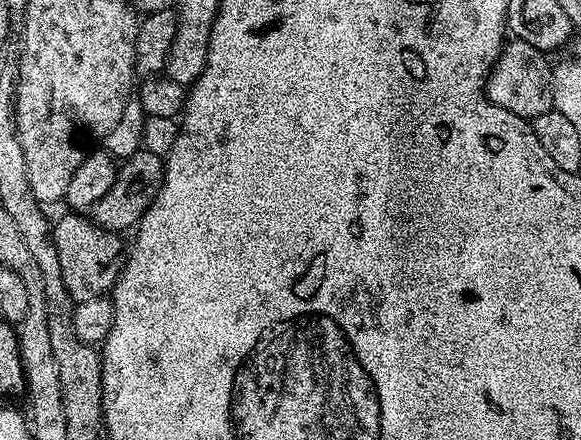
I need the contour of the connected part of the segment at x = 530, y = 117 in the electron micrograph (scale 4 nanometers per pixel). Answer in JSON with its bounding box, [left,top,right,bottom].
[486,39,555,122]

